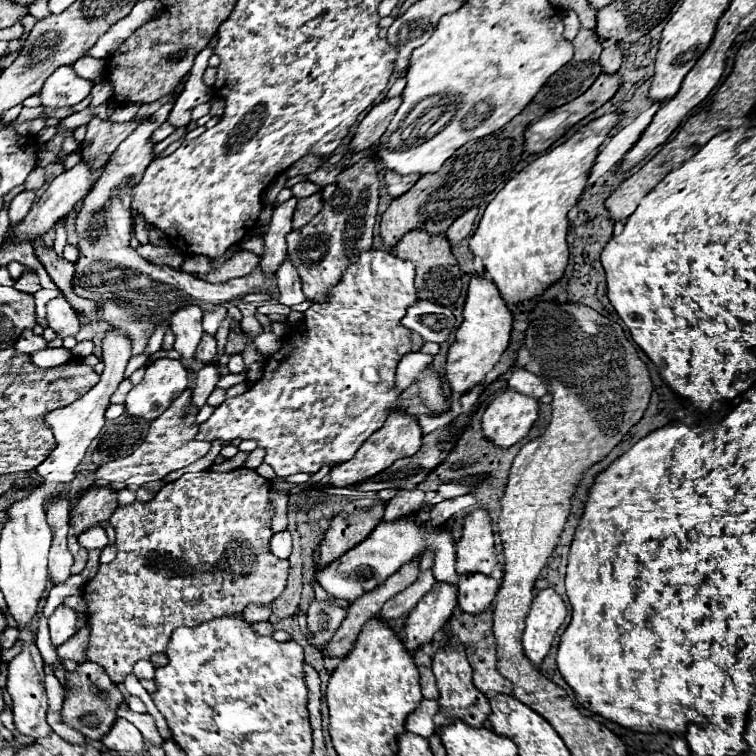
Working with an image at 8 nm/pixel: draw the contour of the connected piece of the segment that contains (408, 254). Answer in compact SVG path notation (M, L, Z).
M411 230L403 240L395 246L395 254L403 260L411 260L417 266L417 294L419 298L435 300L443 306L451 306L463 292L463 270L457 264L457 258L451 252L451 244L445 234L429 234L425 230Z

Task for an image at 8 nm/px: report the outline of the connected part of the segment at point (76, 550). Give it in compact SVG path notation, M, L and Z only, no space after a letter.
M73 534L69 536L69 550L71 550L73 558L75 558L75 564L73 564L71 572L79 574L85 568L85 564L87 564L87 550L77 542L77 538Z

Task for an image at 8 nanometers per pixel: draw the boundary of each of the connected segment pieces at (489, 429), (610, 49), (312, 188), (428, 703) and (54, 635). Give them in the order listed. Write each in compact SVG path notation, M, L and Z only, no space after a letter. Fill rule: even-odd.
M501 390L485 408L483 434L495 446L511 448L529 434L537 414L539 404L535 398L521 396L519 392L511 390Z
M619 44L607 46L599 58L599 64L603 64L603 72L617 72L623 62L623 50Z
M299 182L299 184L295 184L293 188L293 196L295 198L307 198L307 196L311 196L311 194L317 194L321 188L317 186L317 184L313 184L313 182Z
M423 700L421 706L407 718L407 732L419 734L423 738L429 738L435 734L435 724L433 716L437 714L439 704L437 700Z
M63 604L57 606L57 610L49 616L49 630L53 646L61 646L77 632L77 612Z

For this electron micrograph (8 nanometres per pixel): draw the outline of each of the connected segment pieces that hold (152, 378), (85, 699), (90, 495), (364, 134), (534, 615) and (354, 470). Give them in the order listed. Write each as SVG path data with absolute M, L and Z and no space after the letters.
M159 358L145 370L141 384L127 394L125 410L129 416L155 420L169 404L187 390L187 370L179 360Z
M95 662L79 664L77 672L69 674L69 682L73 684L73 690L63 704L63 722L83 732L87 740L101 740L101 736L105 736L117 720L115 712L123 702L123 694L119 692L117 684L111 682L107 672Z
M109 486L89 488L77 502L77 506L73 506L71 510L71 526L75 534L81 534L91 526L107 522L117 506L119 506L117 492L113 488Z
M401 96L385 98L379 104L375 104L371 108L371 112L359 122L355 138L351 142L351 150L359 152L359 150L367 150L367 148L377 146L379 138L383 136L383 132L387 130L391 118L395 116L399 104L401 104Z
M541 590L533 598L527 616L527 628L523 634L523 652L531 660L531 664L541 666L559 626L565 622L565 616L567 608L555 590Z
M395 410L391 414L391 418L387 418L385 426L381 430L377 430L373 436L369 436L369 440L363 442L363 446L357 450L357 454L351 460L331 468L329 482L333 486L355 486L355 484L361 484L361 482L373 478L375 474L387 470L395 460L405 458L405 456L413 456L421 448L421 438L423 438L423 432L421 432L421 426L417 424L417 420L407 416L407 414L401 414L399 410Z

